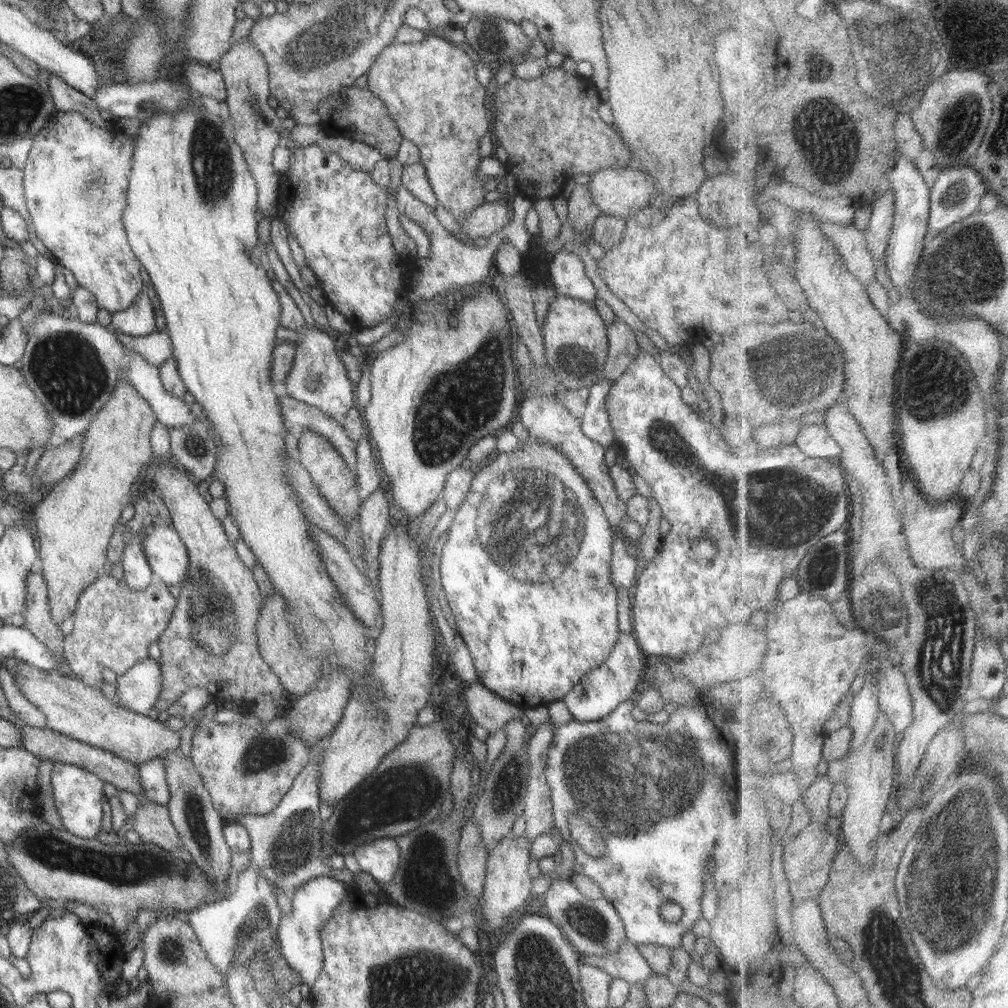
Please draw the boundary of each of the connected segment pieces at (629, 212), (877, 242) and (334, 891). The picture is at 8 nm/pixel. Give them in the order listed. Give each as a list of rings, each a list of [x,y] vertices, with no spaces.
[[[627,167],[597,170],[587,185],[602,214],[625,220],[650,206],[656,191],[650,175]]]
[[[890,189],[872,205],[875,211],[869,228],[865,230],[868,237],[868,248],[873,250],[876,260],[886,260],[897,215],[897,194],[895,190]]]
[[[323,876],[314,877],[308,882],[300,885],[293,891],[290,891],[292,900],[292,913],[289,916],[282,914],[280,923],[278,924],[278,939],[280,939],[281,955],[285,959],[285,962],[301,977],[301,982],[311,987],[314,981],[320,976],[322,972],[322,966],[324,964],[324,953],[322,950],[322,939],[320,939],[320,932],[322,932],[322,926],[326,924],[327,920],[330,920],[334,916],[336,906],[346,898],[348,889],[344,887],[344,884],[334,879],[334,877]]]

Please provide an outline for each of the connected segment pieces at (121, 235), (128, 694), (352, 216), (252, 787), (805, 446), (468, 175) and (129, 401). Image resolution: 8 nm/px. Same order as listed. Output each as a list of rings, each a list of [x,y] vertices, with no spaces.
[[[57,111],[45,127],[33,136],[29,157],[23,168],[28,214],[38,238],[52,252],[55,261],[73,273],[80,287],[92,291],[99,308],[111,313],[126,310],[145,290],[140,274],[142,265],[129,245],[122,220],[134,151],[133,138],[125,133],[94,126],[79,112]]]
[[[146,657],[128,672],[117,678],[114,703],[133,713],[148,715],[162,690],[162,671],[159,662]]]
[[[290,143],[290,150],[290,168],[284,172],[286,176],[284,176],[282,186],[286,186],[286,190],[290,190],[292,194],[288,196],[288,200],[280,200],[281,220],[286,224],[289,234],[294,235],[294,238],[302,247],[305,254],[305,264],[310,267],[312,272],[317,276],[327,302],[331,304],[334,309],[338,310],[338,312],[344,314],[347,322],[353,325],[356,330],[372,329],[374,326],[380,324],[380,322],[384,322],[389,316],[392,316],[396,300],[406,294],[408,288],[410,288],[410,282],[412,282],[411,276],[417,269],[415,259],[408,260],[408,256],[400,256],[394,250],[393,240],[385,222],[387,191],[381,186],[378,186],[378,184],[371,179],[371,173],[358,172],[357,169],[352,168],[345,160],[342,160],[340,156],[333,152],[326,152],[324,148],[320,148],[317,144],[300,146],[299,144]]]
[[[210,702],[210,704],[205,706],[204,712],[202,716],[200,716],[200,721],[198,722],[198,726],[194,728],[194,732],[192,734],[192,748],[190,752],[190,758],[193,760],[194,766],[196,770],[199,772],[199,775],[202,777],[202,780],[205,782],[205,787],[211,796],[211,801],[213,802],[214,808],[218,813],[221,814],[223,818],[229,818],[232,822],[236,822],[234,818],[237,816],[245,816],[245,815],[265,815],[270,811],[273,811],[278,803],[282,800],[282,797],[292,788],[294,779],[305,769],[305,766],[308,766],[308,763],[311,761],[310,758],[310,750],[305,742],[302,742],[295,734],[295,730],[293,730],[293,726],[291,726],[291,722],[289,722],[289,718],[286,718],[280,714],[276,716],[275,719],[268,723],[262,723],[257,717],[253,715],[253,711],[251,709],[246,709],[245,716],[242,719],[233,722],[232,724],[218,724],[215,721],[216,713],[219,711],[217,708],[217,704]]]
[[[813,420],[804,423],[796,444],[808,456],[820,459],[841,458],[842,455],[842,446],[834,439],[830,430]]]
[[[429,33],[428,37],[419,43],[389,44],[382,49],[367,74],[368,84],[365,90],[382,100],[403,138],[418,147],[422,166],[426,176],[430,178],[439,204],[445,206],[456,221],[462,222],[473,208],[485,202],[484,195],[487,192],[482,187],[483,177],[477,174],[482,158],[478,151],[480,139],[488,132],[489,124],[489,113],[484,107],[487,88],[478,82],[472,58],[462,48],[458,48],[458,44],[444,36],[438,38],[438,34]]]
[[[120,377],[112,389],[108,402],[94,416],[93,422],[82,435],[82,458],[74,470],[35,503],[32,514],[36,528],[36,544],[42,571],[48,587],[51,615],[59,624],[74,614],[80,593],[90,586],[104,571],[110,537],[122,510],[133,499],[135,490],[141,482],[142,473],[153,457],[151,446],[152,429],[156,425],[151,404],[131,385],[126,377]]]

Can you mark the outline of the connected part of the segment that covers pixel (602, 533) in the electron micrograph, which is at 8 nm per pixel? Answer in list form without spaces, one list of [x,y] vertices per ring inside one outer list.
[[[529,438],[520,451],[496,453],[488,463],[474,469],[474,479],[466,493],[466,499],[455,511],[454,521],[446,532],[448,538],[440,556],[440,582],[456,620],[459,635],[473,658],[480,683],[520,710],[526,710],[562,700],[586,672],[598,668],[609,657],[620,632],[616,610],[617,586],[613,583],[610,569],[612,543],[618,533],[573,464],[558,449],[546,443]]]

